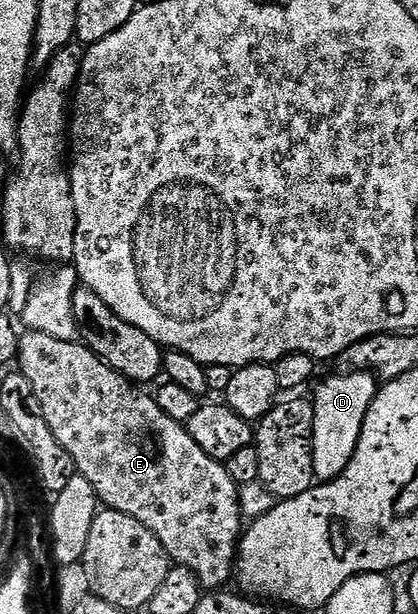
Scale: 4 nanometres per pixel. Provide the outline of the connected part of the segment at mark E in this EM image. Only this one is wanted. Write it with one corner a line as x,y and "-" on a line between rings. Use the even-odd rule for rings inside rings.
25,332
20,338
18,369
19,372
26,375
26,379
30,379
30,387
34,387
34,395
37,405
40,406
40,413
46,419
46,423
50,423
50,431
54,431
54,439
58,439
58,443
62,443
62,447
66,447
66,451
70,451
70,455
76,464
77,474
85,477
90,483
90,487
94,487
99,504
114,511
122,511
122,515
130,515
141,521
146,527
150,527
150,531
154,531
154,535
158,535
162,547
166,547
169,558
179,568
191,571
199,579
205,590
223,590
227,586
224,584
231,577
233,580
234,562
238,557
238,546
242,530
246,525
245,518
240,512
240,491
234,483
234,479
230,479
227,464
223,461
210,459
210,455
206,455
206,451
202,451
202,447
198,447
198,443
194,443
194,439
189,435
187,428
181,422
170,419
170,415
166,415
166,411
162,411
162,407
158,407
156,398
151,392
139,393
136,390
139,388
133,382
123,377
121,373
115,373
93,349
89,349
83,343
54,339
54,335

